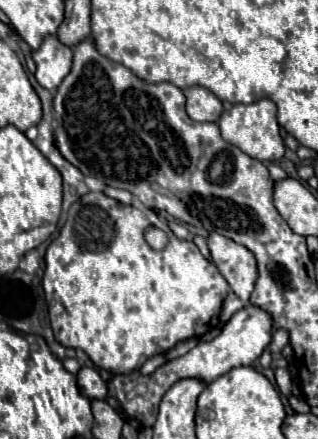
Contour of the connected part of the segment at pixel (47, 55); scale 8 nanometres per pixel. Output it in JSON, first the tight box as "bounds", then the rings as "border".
{"bounds":[31,35,73,91],"border":[[[47,35],[39,49],[31,49],[31,57],[37,65],[37,81],[45,89],[53,91],[59,87],[59,83],[65,79],[65,75],[71,71],[73,63],[73,51],[71,47],[65,47],[57,41],[55,35]]]}

